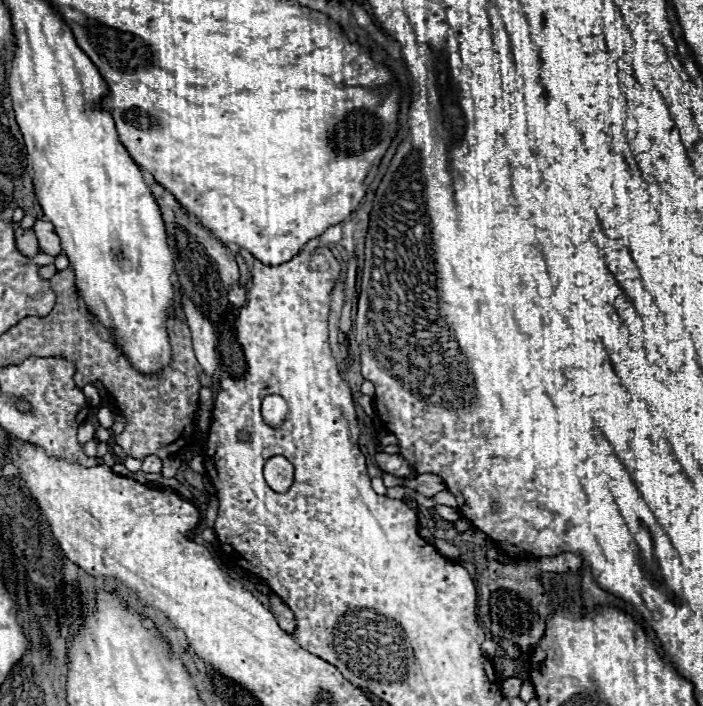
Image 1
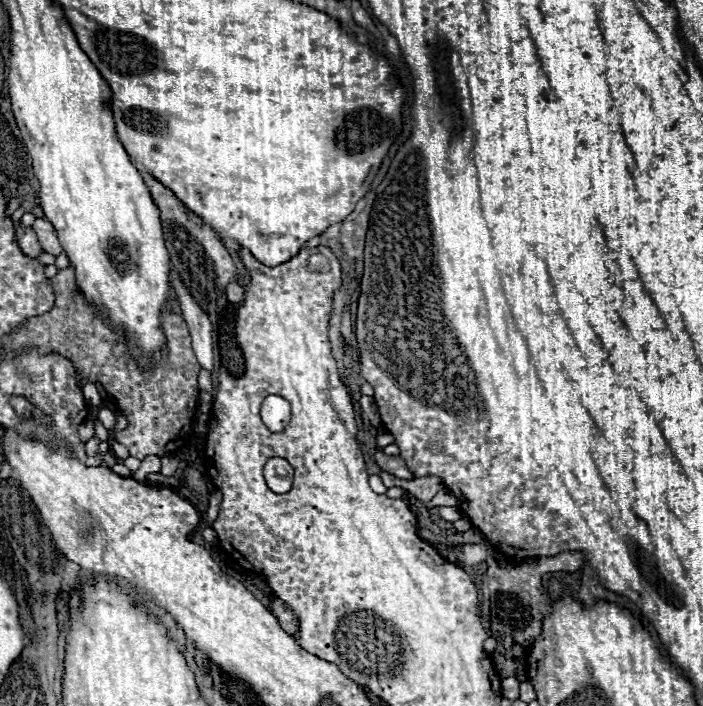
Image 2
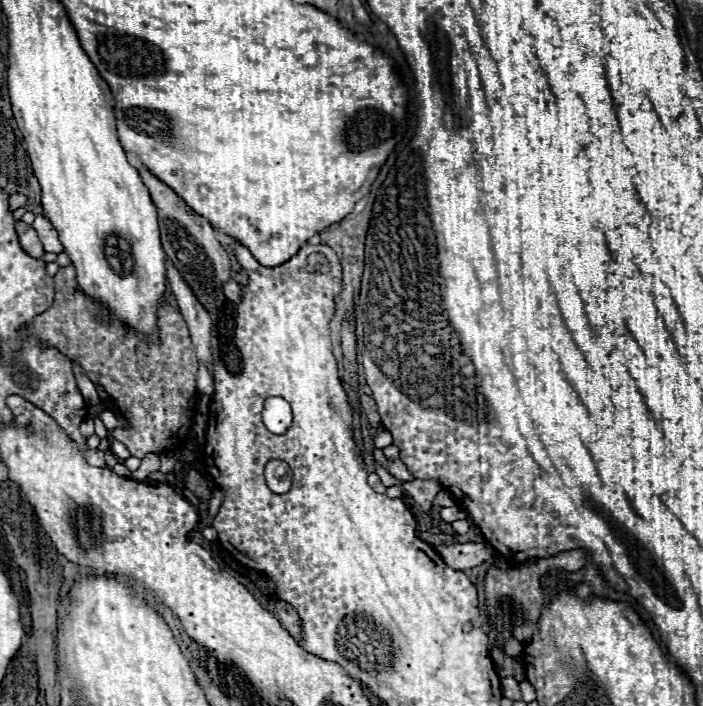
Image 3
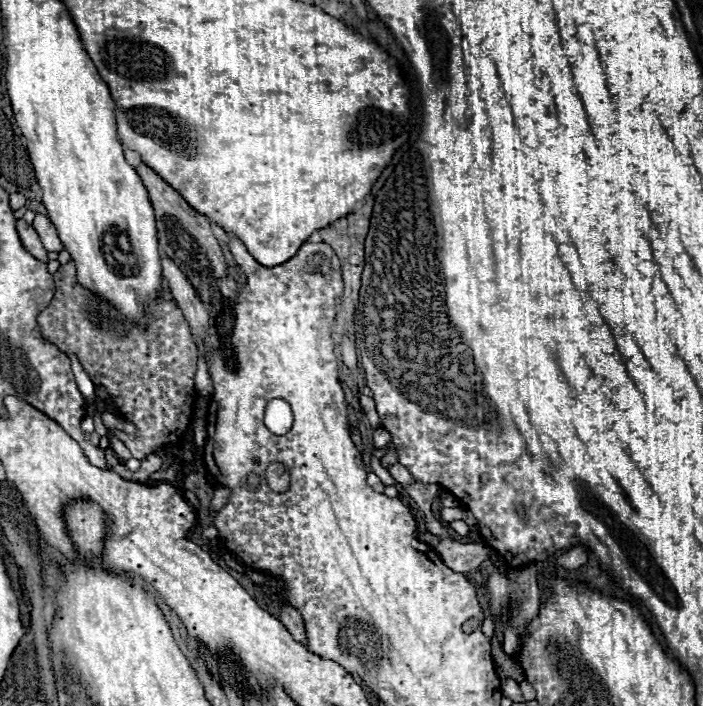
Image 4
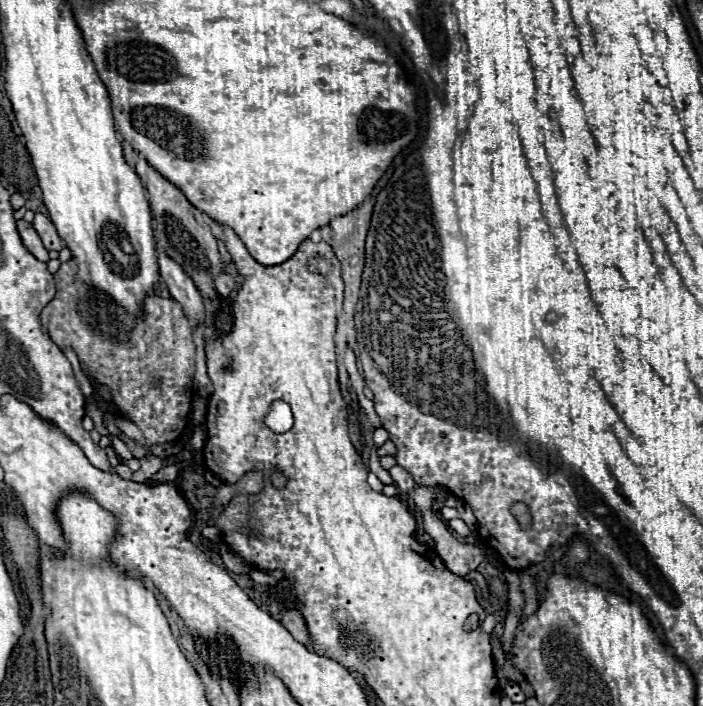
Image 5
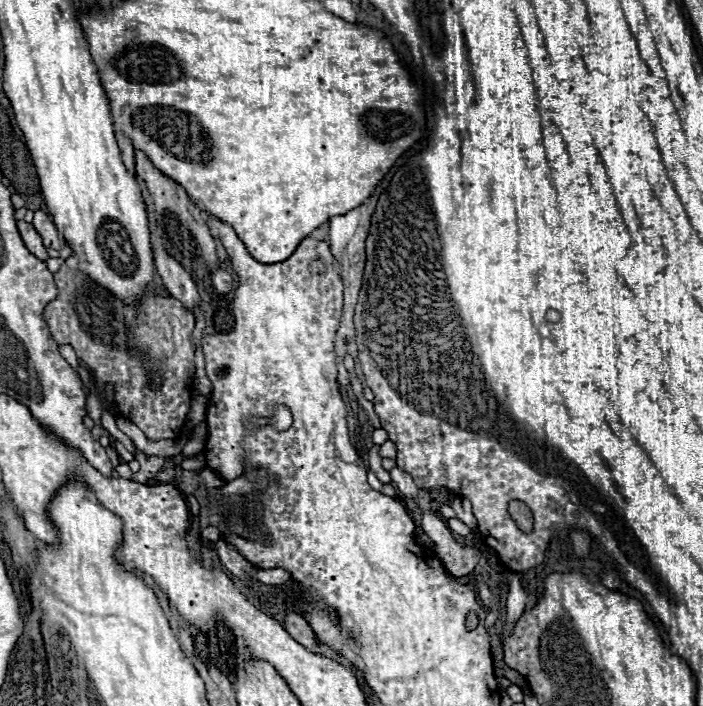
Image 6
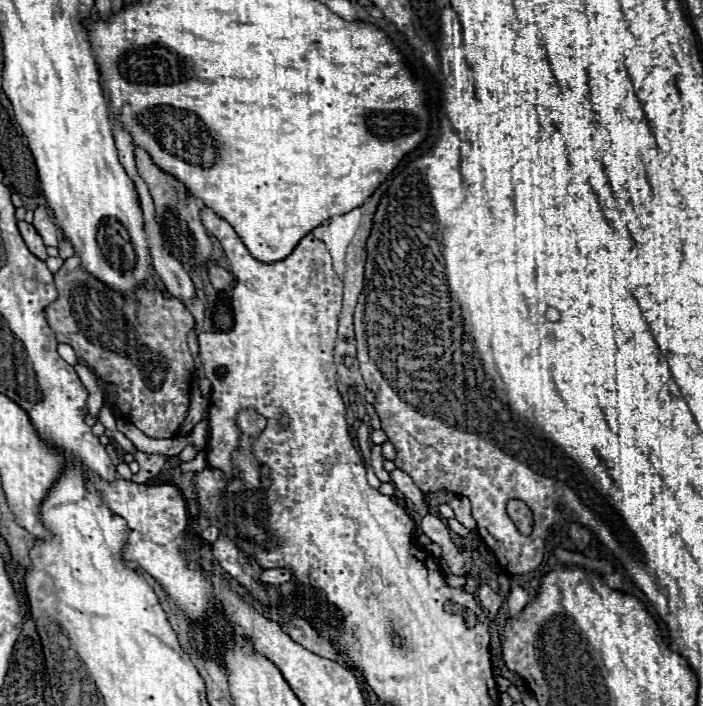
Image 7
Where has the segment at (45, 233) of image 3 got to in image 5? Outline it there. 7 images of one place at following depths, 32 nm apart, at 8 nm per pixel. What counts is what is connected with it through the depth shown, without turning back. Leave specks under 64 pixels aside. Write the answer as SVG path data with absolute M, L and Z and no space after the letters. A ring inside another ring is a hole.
M38 212L32 224L34 224L36 232L40 234L40 238L42 238L44 246L46 246L48 250L62 250L62 248L64 248L62 240L60 240L60 238L58 238L58 234L56 234L54 224L52 224L44 214L40 214L40 212Z

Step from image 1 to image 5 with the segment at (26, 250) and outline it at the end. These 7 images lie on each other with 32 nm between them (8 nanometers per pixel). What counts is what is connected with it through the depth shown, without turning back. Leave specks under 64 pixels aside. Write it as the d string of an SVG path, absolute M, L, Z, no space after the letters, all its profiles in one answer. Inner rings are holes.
M18 220L16 224L18 224L18 234L20 234L24 246L26 246L40 262L48 262L48 260L50 260L50 258L48 258L48 250L44 250L44 246L42 246L42 242L40 242L40 236L38 236L36 230L32 228L32 224L28 224L28 222L24 222L24 220Z

